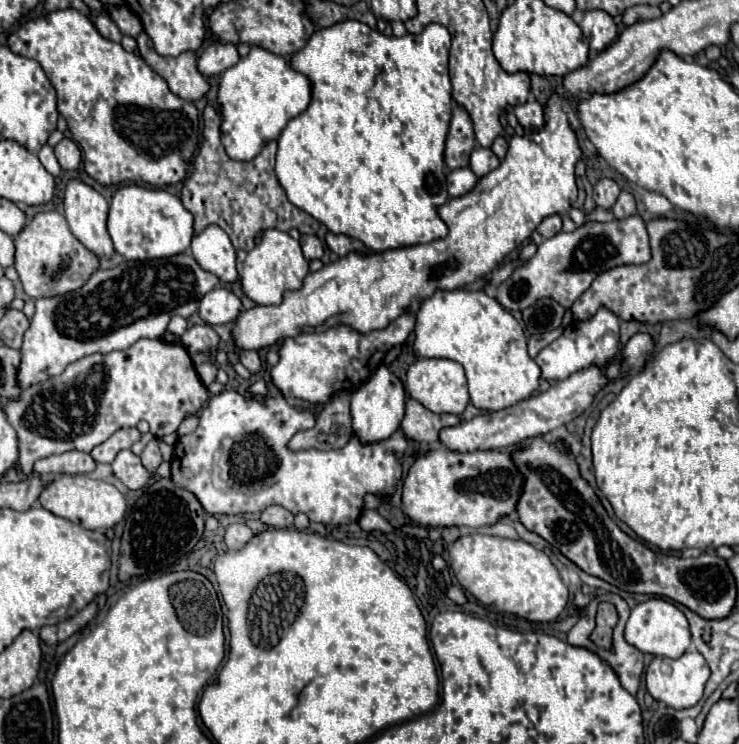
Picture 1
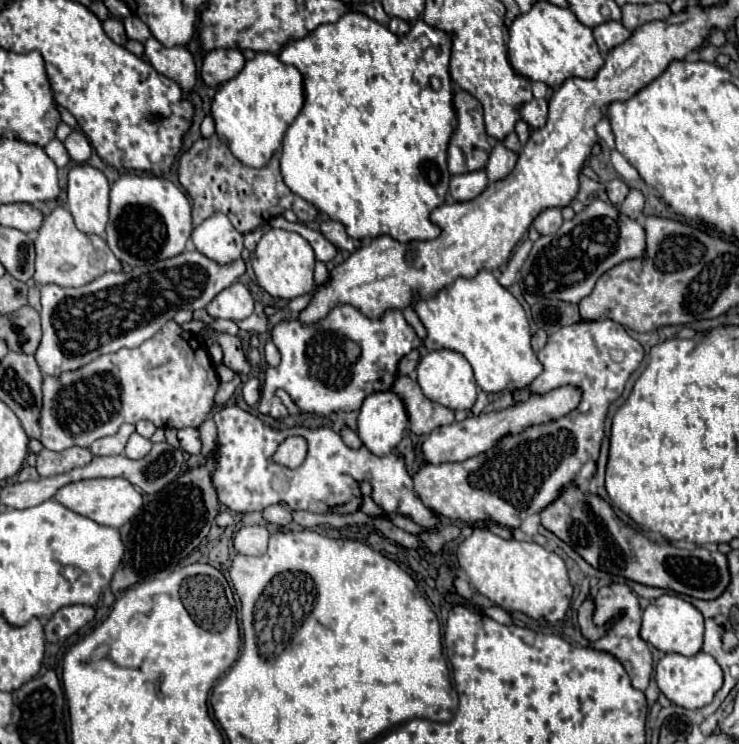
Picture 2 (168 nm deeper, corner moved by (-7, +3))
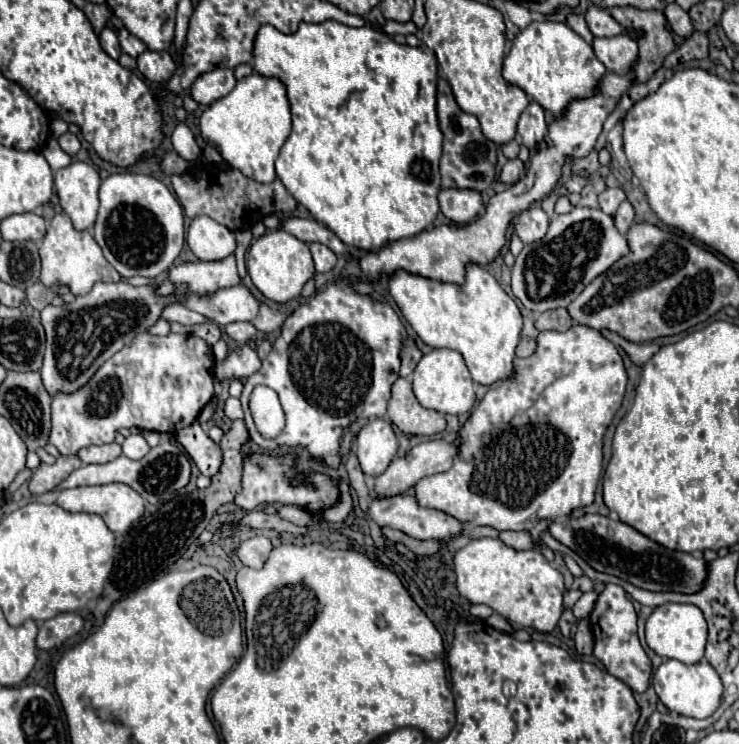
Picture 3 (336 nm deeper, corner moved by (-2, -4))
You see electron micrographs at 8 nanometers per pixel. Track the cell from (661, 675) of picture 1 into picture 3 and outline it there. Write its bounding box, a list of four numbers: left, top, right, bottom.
[653,660,723,718]

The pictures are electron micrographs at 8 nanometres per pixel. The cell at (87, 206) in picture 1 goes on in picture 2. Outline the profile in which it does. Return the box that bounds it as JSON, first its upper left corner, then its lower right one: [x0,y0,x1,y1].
[68,163,110,237]

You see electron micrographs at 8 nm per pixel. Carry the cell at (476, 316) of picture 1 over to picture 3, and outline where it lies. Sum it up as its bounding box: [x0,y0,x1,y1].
[389,262,523,386]

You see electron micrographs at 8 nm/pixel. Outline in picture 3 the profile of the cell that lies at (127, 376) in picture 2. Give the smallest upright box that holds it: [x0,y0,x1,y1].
[49,332,215,454]

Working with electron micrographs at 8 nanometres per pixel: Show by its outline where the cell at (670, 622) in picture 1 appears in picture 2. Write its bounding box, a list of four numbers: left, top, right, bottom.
[640,595,704,657]

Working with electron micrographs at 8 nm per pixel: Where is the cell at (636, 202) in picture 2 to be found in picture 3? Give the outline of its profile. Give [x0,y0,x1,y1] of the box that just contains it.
[613,200,633,234]

